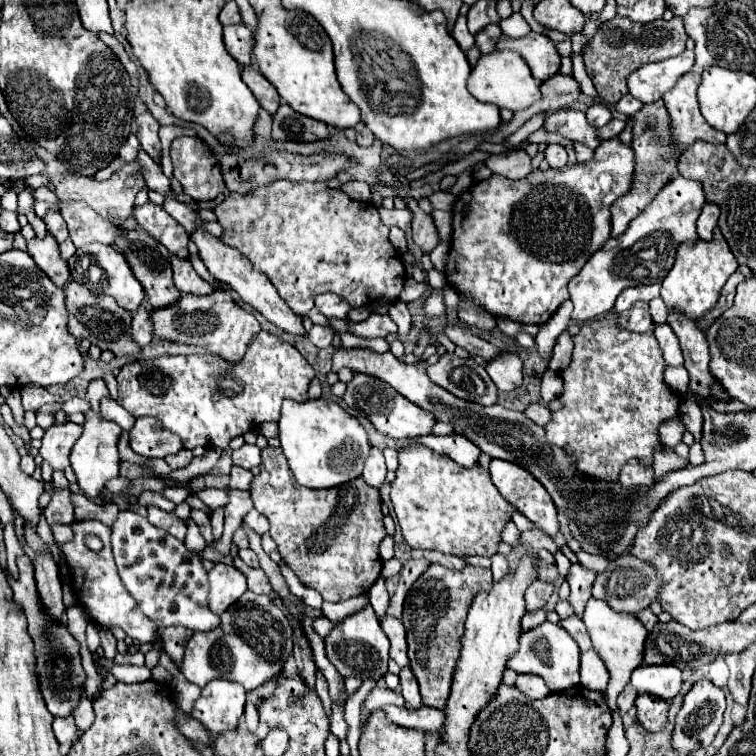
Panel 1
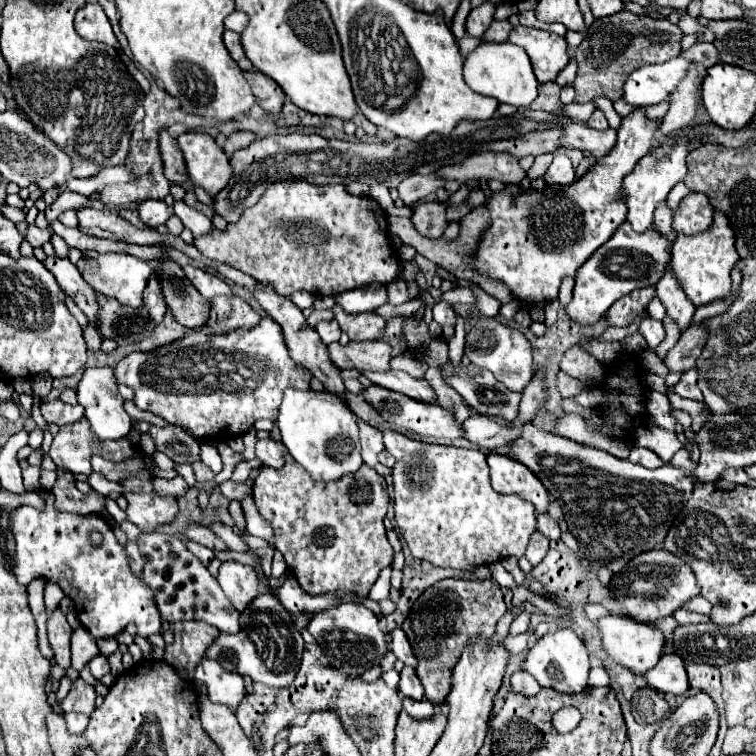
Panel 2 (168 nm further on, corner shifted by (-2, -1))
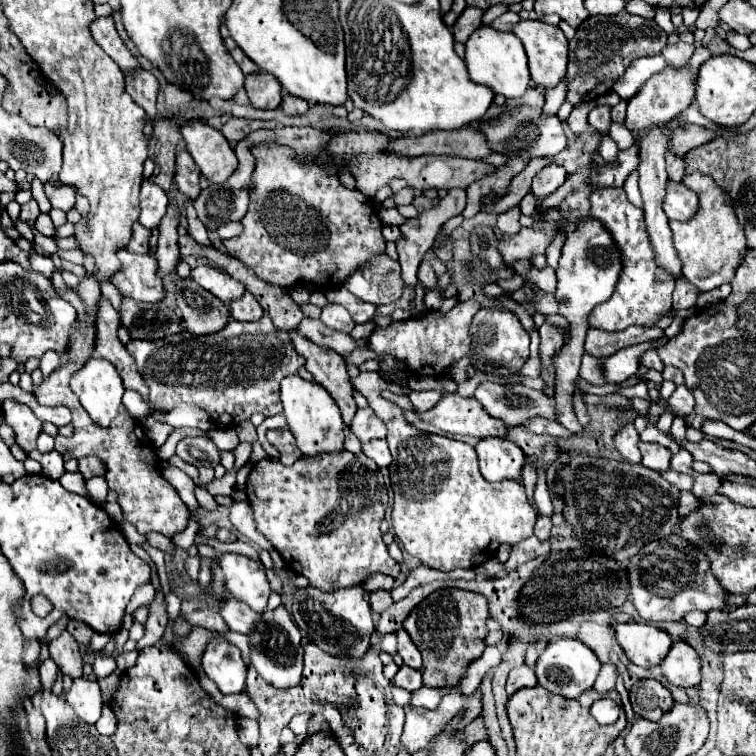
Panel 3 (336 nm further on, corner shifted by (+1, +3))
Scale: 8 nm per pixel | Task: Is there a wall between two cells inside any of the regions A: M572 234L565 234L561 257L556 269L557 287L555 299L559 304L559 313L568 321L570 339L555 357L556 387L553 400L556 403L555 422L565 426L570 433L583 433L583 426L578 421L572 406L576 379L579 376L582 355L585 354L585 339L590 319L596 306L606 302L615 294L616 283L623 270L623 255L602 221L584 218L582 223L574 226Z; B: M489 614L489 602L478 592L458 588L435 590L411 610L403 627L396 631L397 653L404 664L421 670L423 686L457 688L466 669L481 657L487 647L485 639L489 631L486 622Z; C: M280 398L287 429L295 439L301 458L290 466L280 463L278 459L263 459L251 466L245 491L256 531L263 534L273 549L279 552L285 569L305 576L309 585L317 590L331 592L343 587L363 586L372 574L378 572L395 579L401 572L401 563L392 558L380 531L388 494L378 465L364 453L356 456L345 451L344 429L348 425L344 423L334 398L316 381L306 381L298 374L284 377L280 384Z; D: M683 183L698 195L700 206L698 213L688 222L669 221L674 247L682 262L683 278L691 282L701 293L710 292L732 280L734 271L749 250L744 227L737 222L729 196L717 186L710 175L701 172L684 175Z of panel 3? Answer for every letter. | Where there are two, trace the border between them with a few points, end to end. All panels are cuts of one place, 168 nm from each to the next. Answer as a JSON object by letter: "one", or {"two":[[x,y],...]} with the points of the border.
{"A":"one","B":{"two":[[403,627],[411,642],[419,651],[422,658],[421,669]]},"C":{"two":[[345,451],[342,453],[319,453],[312,457],[301,455]]},"D":"one"}

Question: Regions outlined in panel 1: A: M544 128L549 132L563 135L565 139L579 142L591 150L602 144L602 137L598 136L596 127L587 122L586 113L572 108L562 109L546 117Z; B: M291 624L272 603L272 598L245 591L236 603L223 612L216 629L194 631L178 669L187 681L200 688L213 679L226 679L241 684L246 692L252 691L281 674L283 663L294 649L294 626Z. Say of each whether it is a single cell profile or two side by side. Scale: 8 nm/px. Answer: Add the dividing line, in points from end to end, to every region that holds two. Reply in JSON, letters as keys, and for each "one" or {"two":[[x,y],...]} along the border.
{"A":"one","B":"one"}

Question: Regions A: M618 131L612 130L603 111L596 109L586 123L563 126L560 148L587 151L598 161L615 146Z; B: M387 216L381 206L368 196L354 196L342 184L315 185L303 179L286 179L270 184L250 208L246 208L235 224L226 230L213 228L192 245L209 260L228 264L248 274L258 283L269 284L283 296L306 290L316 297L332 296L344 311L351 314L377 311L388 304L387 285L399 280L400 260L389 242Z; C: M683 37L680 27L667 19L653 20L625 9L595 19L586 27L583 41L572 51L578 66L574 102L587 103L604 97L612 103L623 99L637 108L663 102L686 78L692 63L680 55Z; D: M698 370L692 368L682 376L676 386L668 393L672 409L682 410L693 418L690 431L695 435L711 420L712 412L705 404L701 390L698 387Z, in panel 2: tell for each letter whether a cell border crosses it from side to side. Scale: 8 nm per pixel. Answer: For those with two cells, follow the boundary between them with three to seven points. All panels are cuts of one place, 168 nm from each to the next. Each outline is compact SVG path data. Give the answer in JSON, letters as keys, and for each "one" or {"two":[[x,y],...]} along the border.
{"A":{"two":[[583,123],[596,129],[609,128]]},"B":{"two":[[386,285],[373,282],[358,288],[347,289],[333,296]]},"C":{"two":[[680,55],[676,55],[661,63],[641,65],[635,69],[624,82],[622,98]]},"D":{"two":[[671,391],[683,398],[703,401]]}}

